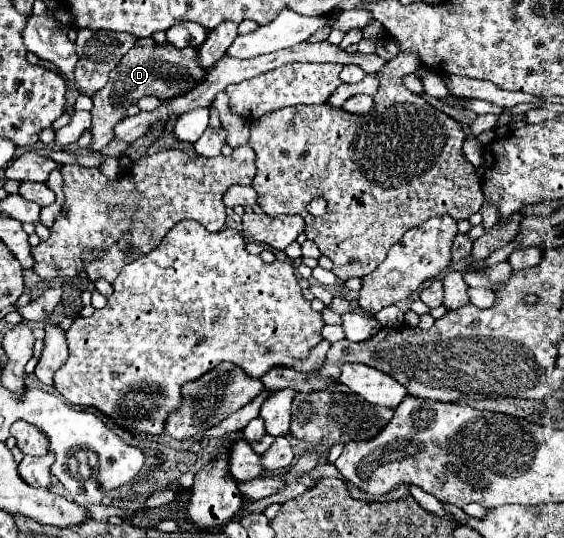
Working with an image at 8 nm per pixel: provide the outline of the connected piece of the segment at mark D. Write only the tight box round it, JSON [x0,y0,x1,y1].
[88,38,206,152]

